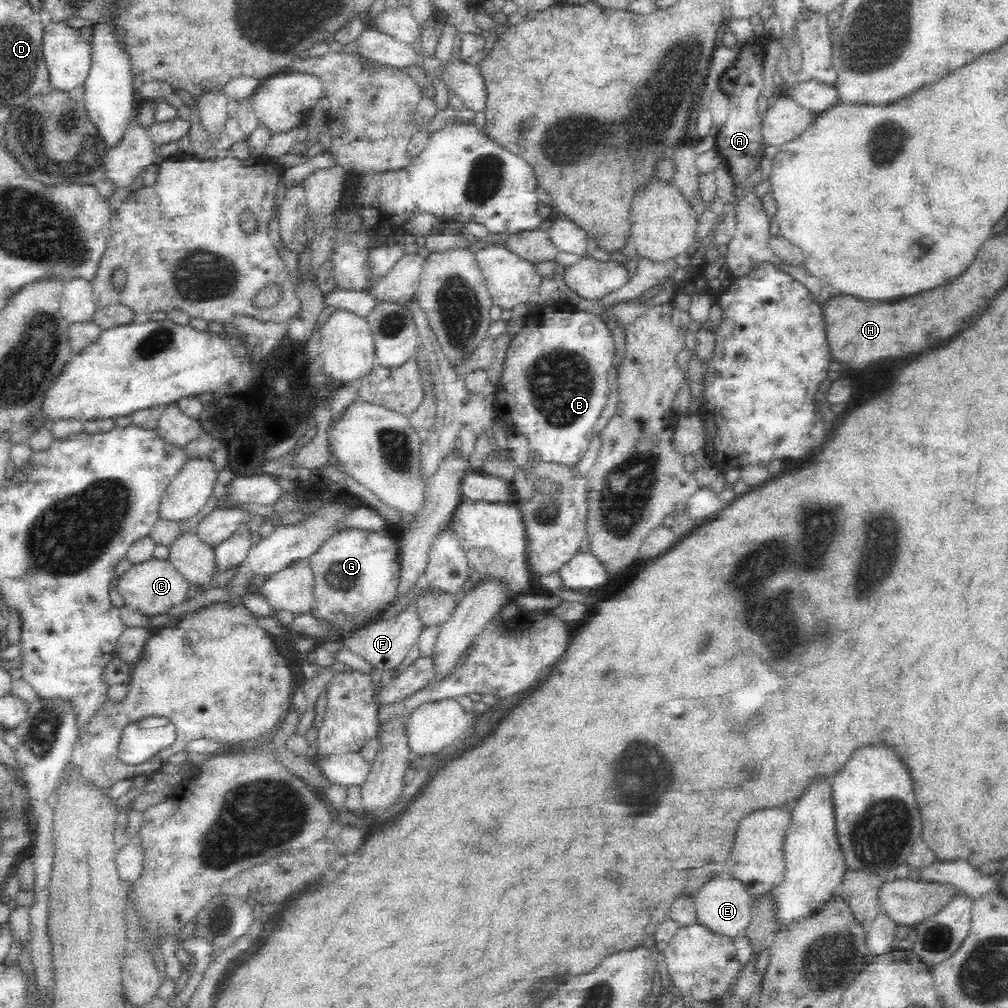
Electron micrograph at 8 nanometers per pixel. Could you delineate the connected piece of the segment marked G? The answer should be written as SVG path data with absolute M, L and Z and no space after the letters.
M348 527L309 556L314 575L314 601L310 612L323 618L338 618L340 612L380 611L397 596L401 558L392 537L358 527Z

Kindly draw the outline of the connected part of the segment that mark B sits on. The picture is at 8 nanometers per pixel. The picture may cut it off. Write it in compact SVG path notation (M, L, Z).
M556 302L553 305L545 306L539 304L531 311L524 327L512 338L503 363L502 376L499 382L499 415L505 417L508 426L514 433L522 433L529 440L532 449L539 451L543 462L554 462L574 465L585 455L591 441L593 427L606 405L609 396L609 385L607 384L607 371L613 363L615 353L615 341L606 320L594 312L579 310L566 302Z

